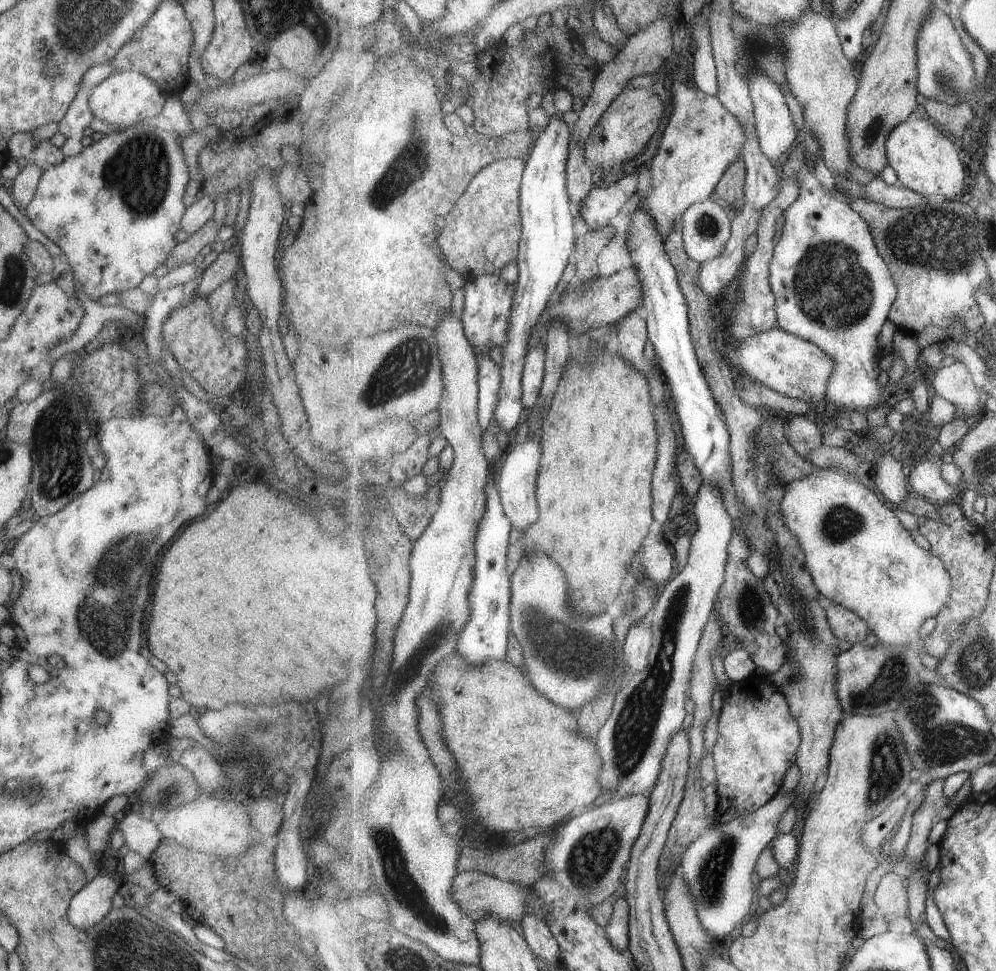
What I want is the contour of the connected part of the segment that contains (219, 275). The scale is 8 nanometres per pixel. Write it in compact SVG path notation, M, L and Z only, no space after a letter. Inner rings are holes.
M222 251L202 272L194 296L207 297L221 282L231 279L237 268L239 268L239 258L233 252Z

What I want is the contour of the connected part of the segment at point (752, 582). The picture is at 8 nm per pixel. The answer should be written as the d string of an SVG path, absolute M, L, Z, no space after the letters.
M739 530L734 532L735 535L731 538L728 547L729 562L726 566L726 580L716 599L717 608L721 612L726 630L739 639L743 648L751 654L755 665L763 668L767 674L773 674L787 660L785 642L777 632L782 617L779 608L775 606L775 602L772 602L772 595L747 566L747 558L753 555L747 540Z

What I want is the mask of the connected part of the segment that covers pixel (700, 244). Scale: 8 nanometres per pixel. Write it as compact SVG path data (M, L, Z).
M697 202L683 214L680 225L685 250L699 263L717 258L732 238L732 221L725 212L725 203Z

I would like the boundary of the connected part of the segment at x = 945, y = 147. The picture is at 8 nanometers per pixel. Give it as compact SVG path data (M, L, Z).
M913 116L893 130L885 144L889 166L898 177L898 184L918 194L945 196L951 199L963 198L965 185L971 180L964 160L959 158L957 146L933 124L932 119L916 119Z

